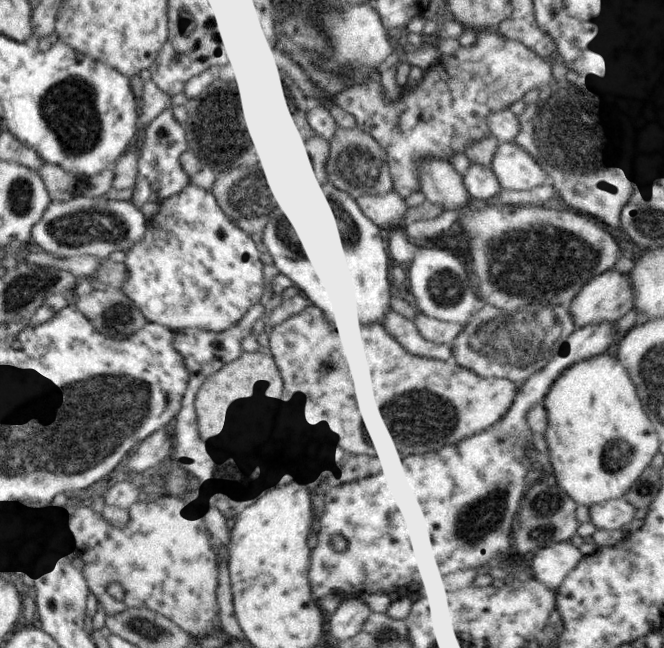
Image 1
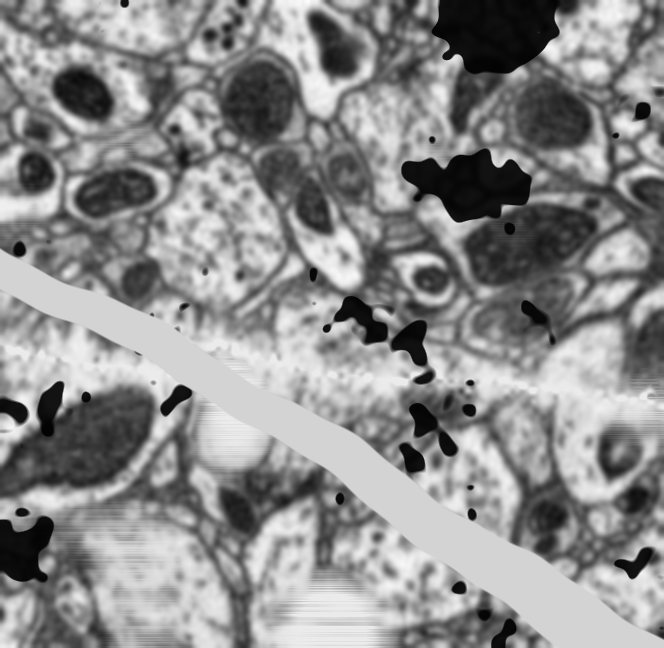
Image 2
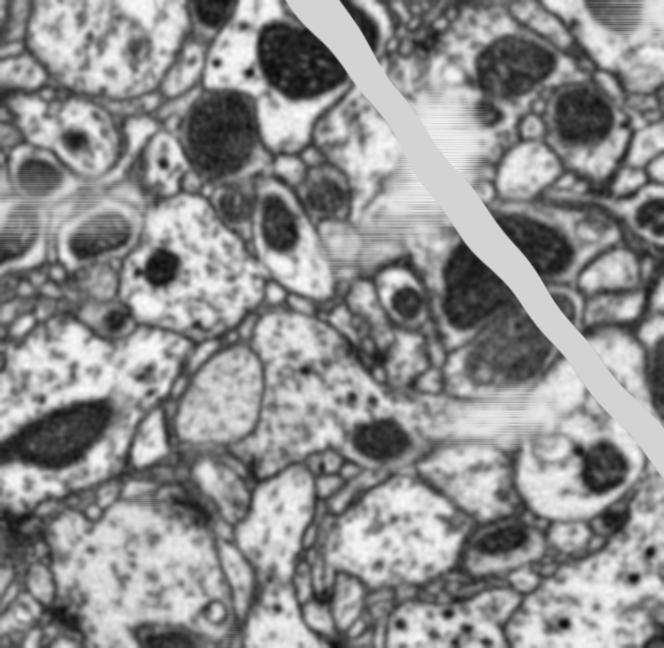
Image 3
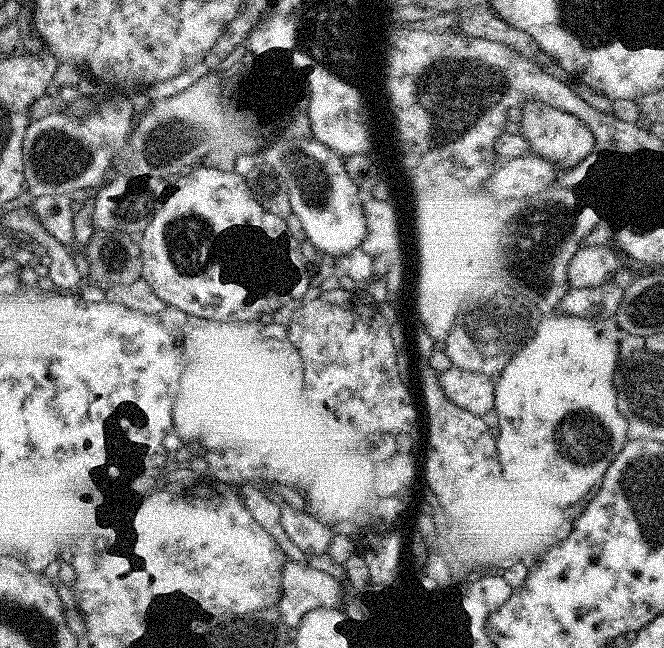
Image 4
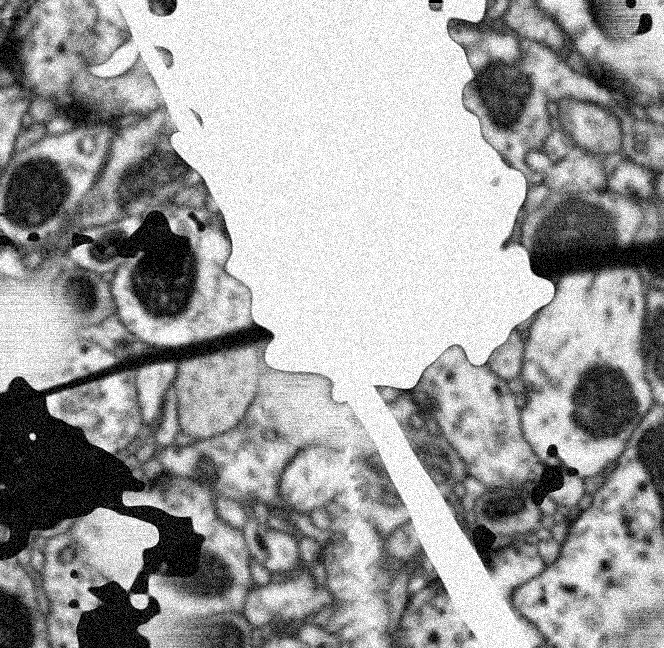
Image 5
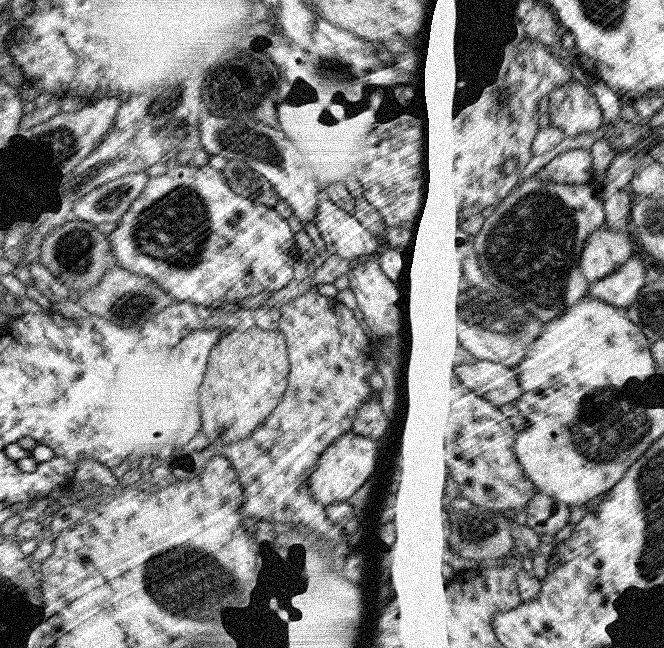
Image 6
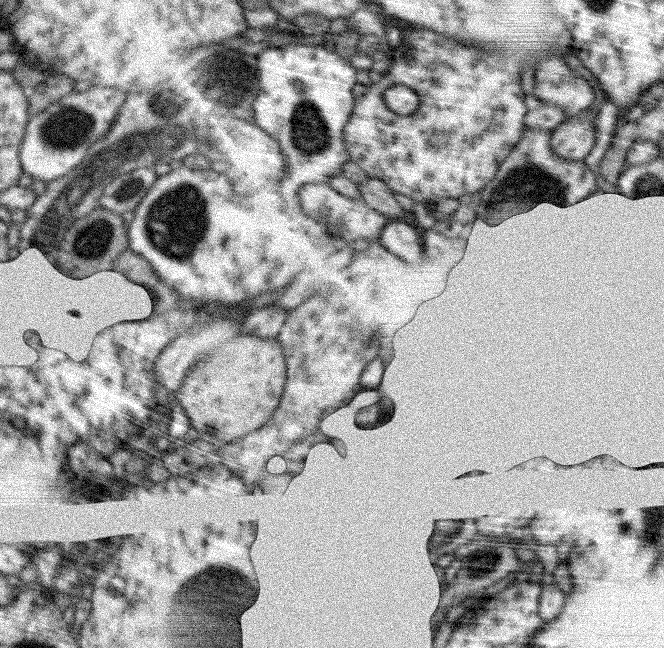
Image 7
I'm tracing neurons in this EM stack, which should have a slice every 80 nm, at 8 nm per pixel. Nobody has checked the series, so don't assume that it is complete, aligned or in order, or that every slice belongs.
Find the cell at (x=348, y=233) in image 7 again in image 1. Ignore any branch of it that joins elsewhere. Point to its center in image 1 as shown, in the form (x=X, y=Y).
(x=388, y=212)

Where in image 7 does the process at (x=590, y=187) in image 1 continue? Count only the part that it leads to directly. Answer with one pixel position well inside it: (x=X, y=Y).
(x=555, y=84)

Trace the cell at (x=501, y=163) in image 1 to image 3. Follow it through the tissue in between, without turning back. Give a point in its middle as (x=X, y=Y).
(x=528, y=168)

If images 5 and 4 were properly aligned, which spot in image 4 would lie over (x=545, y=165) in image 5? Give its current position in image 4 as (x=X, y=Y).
(x=500, y=166)

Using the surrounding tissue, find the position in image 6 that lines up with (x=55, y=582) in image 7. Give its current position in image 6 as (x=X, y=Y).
(x=18, y=527)

